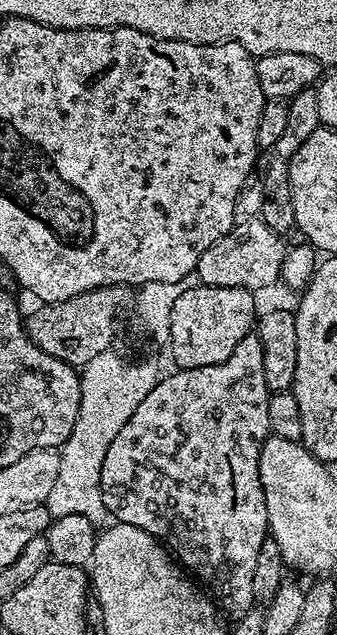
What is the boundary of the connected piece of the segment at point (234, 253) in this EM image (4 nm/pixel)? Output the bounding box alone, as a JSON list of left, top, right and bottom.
[196,219,286,291]

